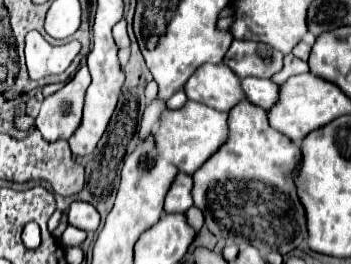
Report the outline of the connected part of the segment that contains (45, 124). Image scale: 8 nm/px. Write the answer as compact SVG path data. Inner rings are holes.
M83 65L63 89L45 97L39 117L35 119L35 127L41 131L43 139L67 141L73 135L73 131L77 131L77 125L81 123L87 87L89 69L87 65Z

